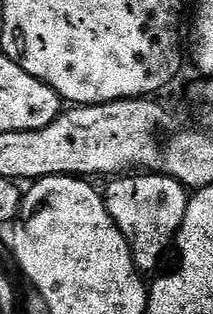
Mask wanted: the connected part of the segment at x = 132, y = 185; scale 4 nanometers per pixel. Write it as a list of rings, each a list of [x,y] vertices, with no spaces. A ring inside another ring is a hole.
[[[120,175],[109,180],[107,185],[108,190],[105,188],[102,193],[104,205],[118,231],[122,231],[137,269],[144,275],[155,274],[164,252],[173,248],[182,227],[190,200],[189,190],[174,178],[163,175]]]

